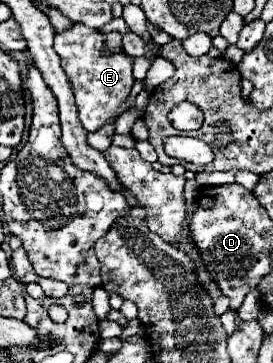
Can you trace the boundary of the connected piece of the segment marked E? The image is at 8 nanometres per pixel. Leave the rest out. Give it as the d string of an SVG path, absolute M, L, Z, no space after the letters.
M74 23L70 29L54 35L54 49L62 59L64 73L70 79L76 105L78 105L78 117L82 121L82 127L86 131L98 131L118 115L118 109L126 103L130 89L134 85L132 77L132 57L124 51L118 53L104 53L104 33L98 29L84 27L80 23Z

